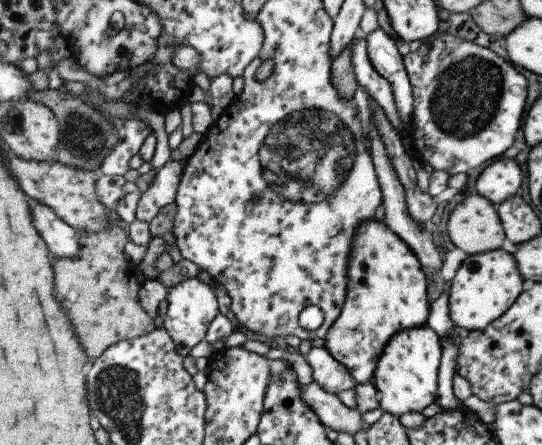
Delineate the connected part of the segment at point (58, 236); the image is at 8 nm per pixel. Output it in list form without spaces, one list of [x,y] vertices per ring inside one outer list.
[[[41,201],[33,204],[35,224],[39,234],[47,240],[49,250],[55,256],[63,258],[76,257],[80,251],[79,230],[68,225],[50,206]]]

